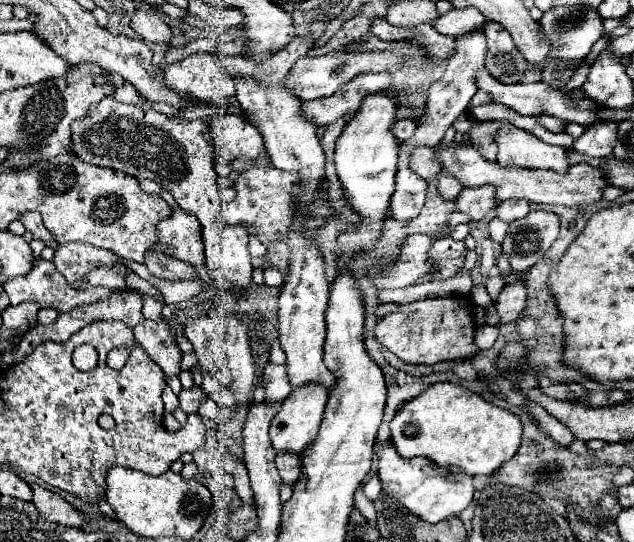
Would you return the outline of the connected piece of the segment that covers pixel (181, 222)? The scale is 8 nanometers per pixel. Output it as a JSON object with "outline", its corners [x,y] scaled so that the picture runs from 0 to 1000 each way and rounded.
{"outline":[[[274,386],[262,408],[252,408],[249,419],[249,448],[243,456],[256,459],[262,470],[278,474],[300,489],[319,489],[319,423],[312,423],[312,408],[300,400],[290,386]]]}

